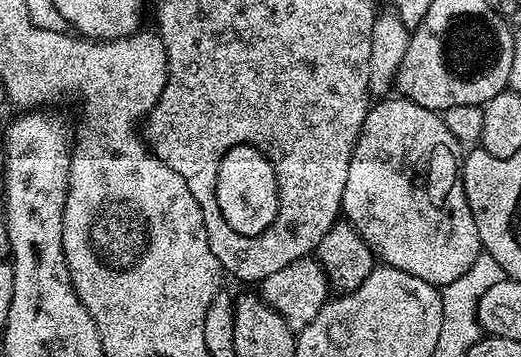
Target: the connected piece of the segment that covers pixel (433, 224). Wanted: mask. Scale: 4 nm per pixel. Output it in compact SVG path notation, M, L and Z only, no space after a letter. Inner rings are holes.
M402 97L391 98L380 98L378 101L372 102L367 109L367 116L361 125L361 133L357 137L357 145L353 149L349 161L349 177L345 177L341 215L346 222L357 229L360 237L370 245L376 260L382 261L386 266L401 269L405 273L413 273L413 277L421 277L421 281L429 281L434 287L442 289L453 281L457 281L457 277L461 277L461 273L465 273L465 269L469 269L469 265L473 265L473 261L477 261L477 257L481 254L479 230L475 224L473 213L469 209L469 201L465 197L463 188L461 144L457 137L453 137L453 133L449 133L449 125L445 125L440 112L430 111Z

